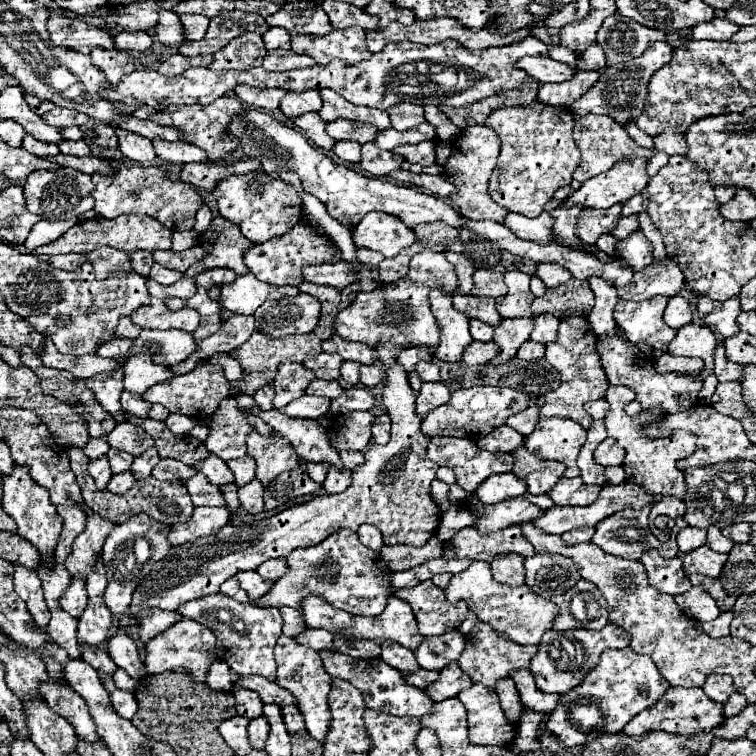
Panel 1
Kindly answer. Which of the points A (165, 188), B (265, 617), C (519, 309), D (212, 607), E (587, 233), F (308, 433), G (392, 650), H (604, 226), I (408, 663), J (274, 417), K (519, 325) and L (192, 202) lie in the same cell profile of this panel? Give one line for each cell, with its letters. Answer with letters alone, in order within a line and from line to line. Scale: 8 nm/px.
A L
B D
C
E H
F J
G I
K

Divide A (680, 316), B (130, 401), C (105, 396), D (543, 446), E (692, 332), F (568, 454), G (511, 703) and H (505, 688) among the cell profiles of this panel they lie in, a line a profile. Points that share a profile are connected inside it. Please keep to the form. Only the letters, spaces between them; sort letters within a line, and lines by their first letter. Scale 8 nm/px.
A
B
C
D F
E
G H

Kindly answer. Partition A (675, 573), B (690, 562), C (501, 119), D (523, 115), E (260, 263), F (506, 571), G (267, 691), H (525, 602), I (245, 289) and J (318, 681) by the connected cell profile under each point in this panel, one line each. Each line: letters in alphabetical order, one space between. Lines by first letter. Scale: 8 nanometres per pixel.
A
B
C D
E
F
G
H
I
J

